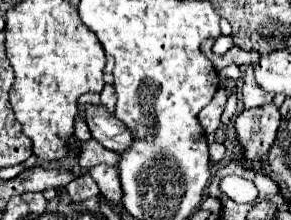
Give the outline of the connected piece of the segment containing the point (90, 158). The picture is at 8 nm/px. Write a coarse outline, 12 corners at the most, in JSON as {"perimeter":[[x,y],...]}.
{"perimeter":[[97,140],[81,144],[83,172],[97,164],[117,166],[119,154]]}

